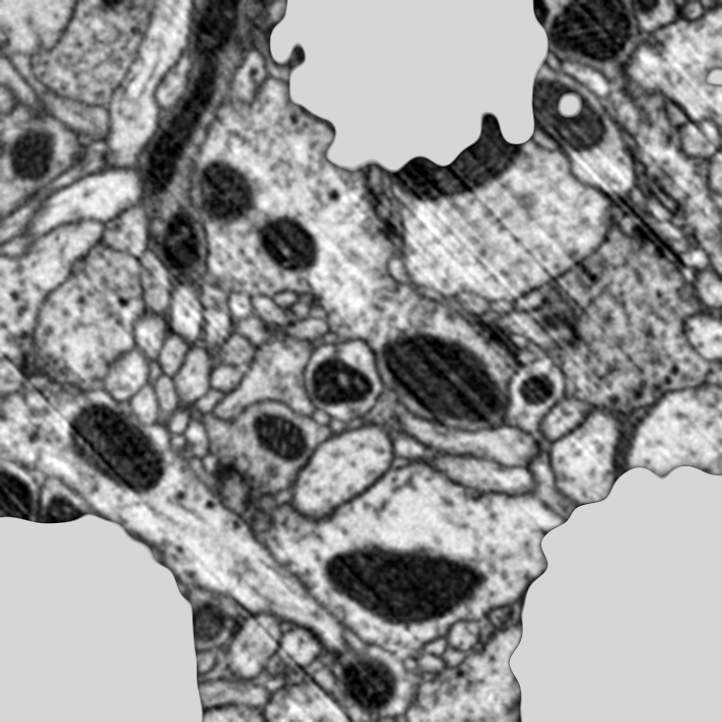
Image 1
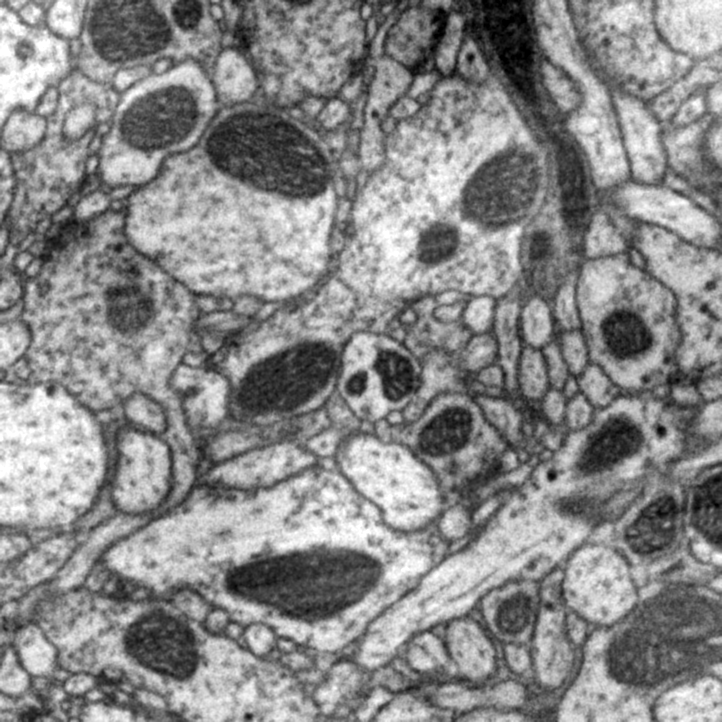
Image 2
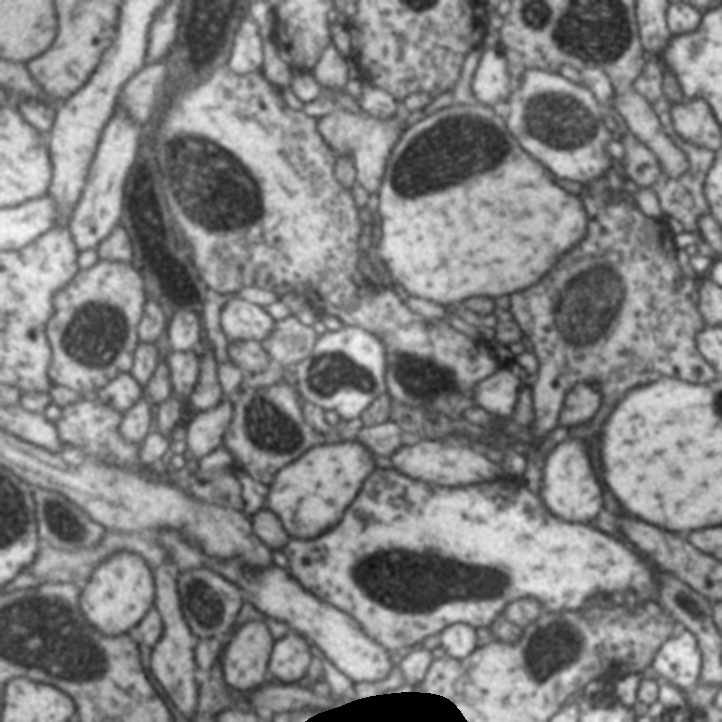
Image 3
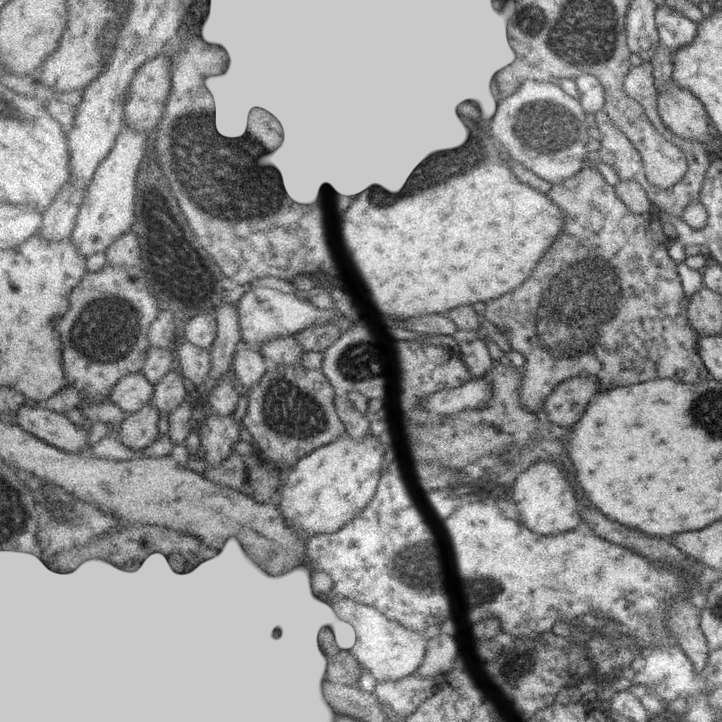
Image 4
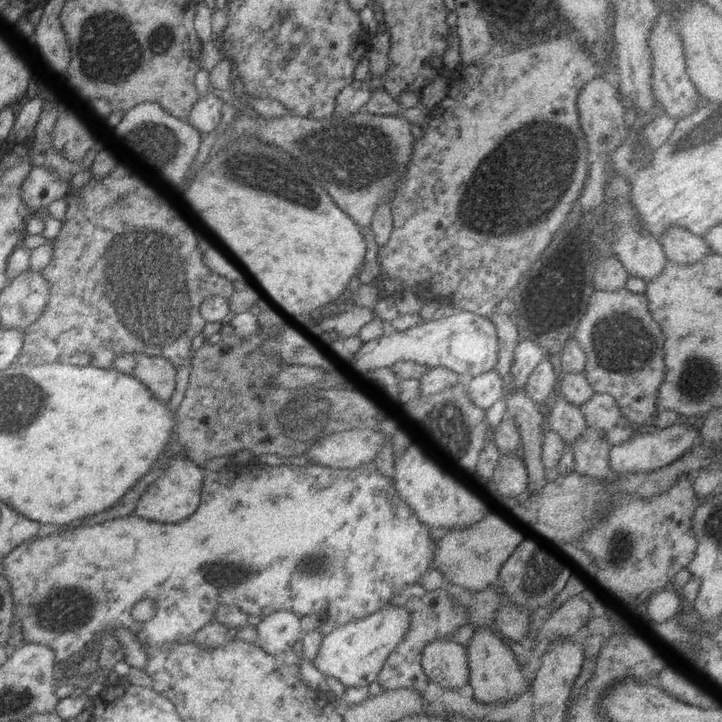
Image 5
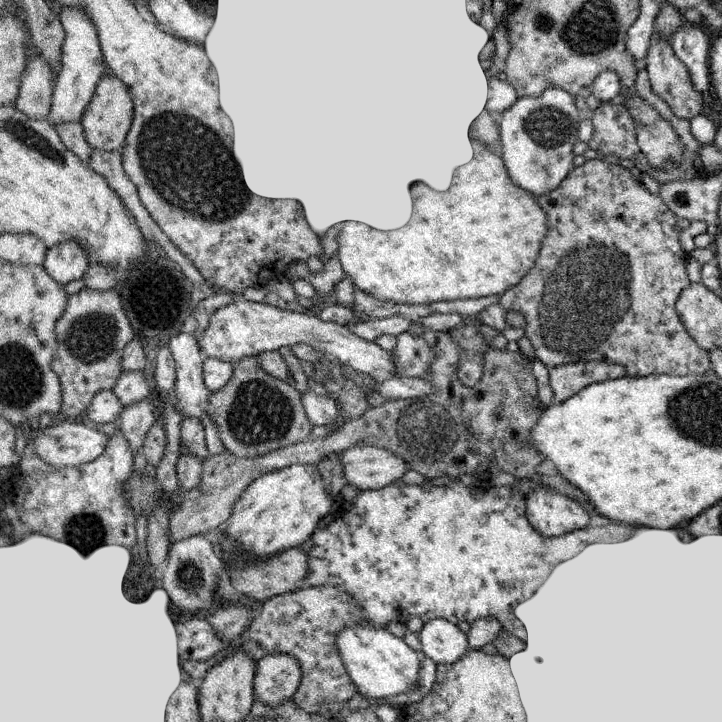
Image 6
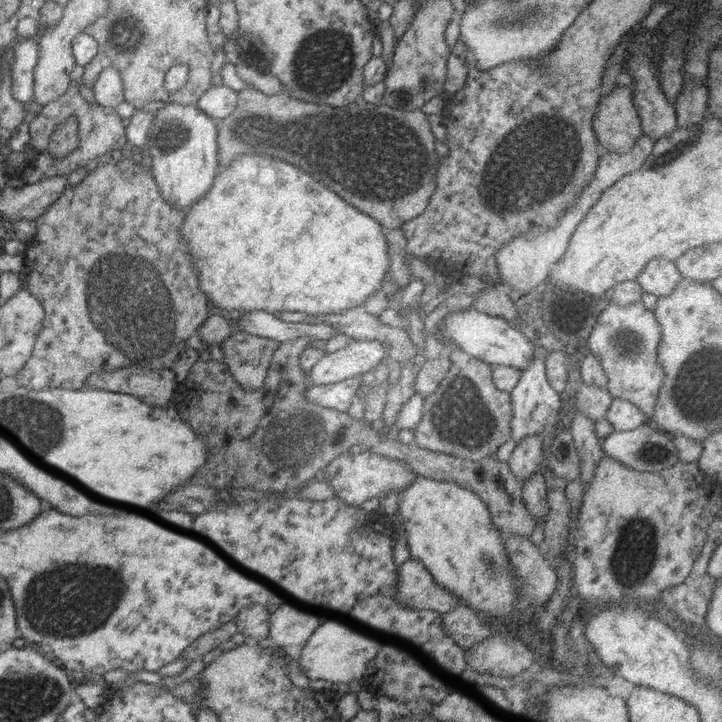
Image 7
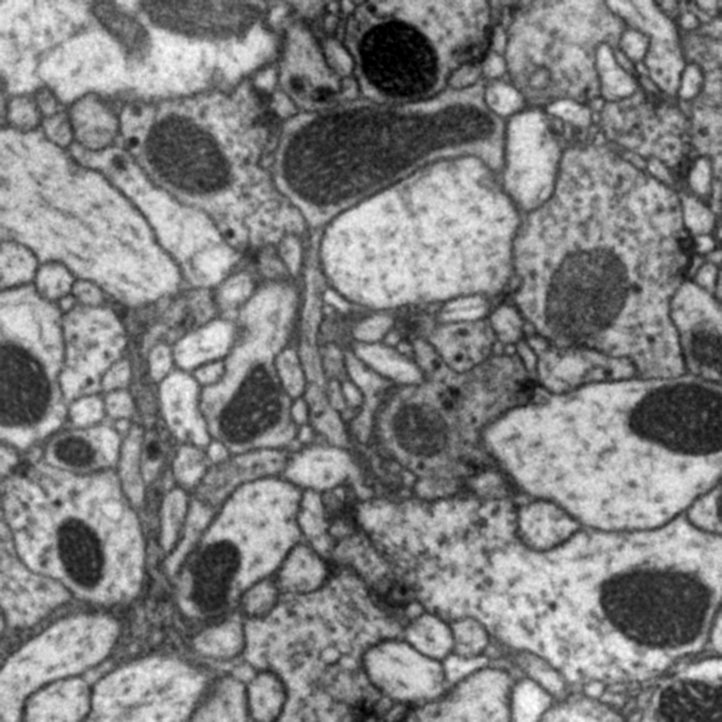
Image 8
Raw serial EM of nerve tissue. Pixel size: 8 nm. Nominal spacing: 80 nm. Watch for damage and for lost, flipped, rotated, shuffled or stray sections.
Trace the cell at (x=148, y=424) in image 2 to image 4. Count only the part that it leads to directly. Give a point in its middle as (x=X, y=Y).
(x=566, y=407)

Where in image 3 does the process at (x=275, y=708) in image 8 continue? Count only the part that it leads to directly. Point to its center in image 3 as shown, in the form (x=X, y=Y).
(x=291, y=657)

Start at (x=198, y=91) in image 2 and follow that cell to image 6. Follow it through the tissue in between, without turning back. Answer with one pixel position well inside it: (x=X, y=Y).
(x=537, y=170)

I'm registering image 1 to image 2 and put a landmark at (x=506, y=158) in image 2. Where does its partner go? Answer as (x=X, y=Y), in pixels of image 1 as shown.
(x=215, y=158)

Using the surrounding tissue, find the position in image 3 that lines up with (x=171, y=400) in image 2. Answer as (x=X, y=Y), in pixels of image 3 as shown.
(x=550, y=400)

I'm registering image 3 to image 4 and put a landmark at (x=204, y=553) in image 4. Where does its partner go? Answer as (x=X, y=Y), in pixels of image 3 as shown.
(x=191, y=559)

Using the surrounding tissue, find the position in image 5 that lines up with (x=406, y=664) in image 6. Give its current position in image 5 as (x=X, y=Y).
(x=323, y=656)

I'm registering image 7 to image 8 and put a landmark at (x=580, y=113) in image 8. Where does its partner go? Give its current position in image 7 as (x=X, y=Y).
(x=138, y=119)

